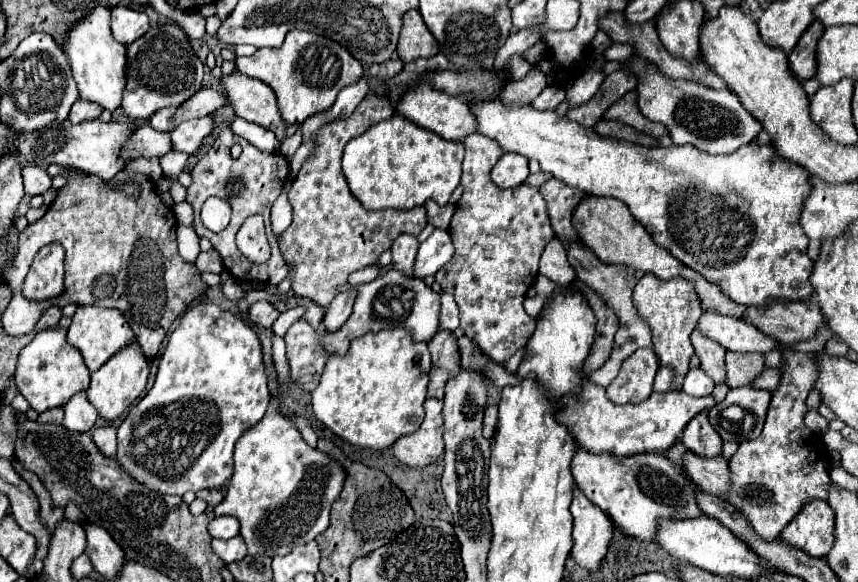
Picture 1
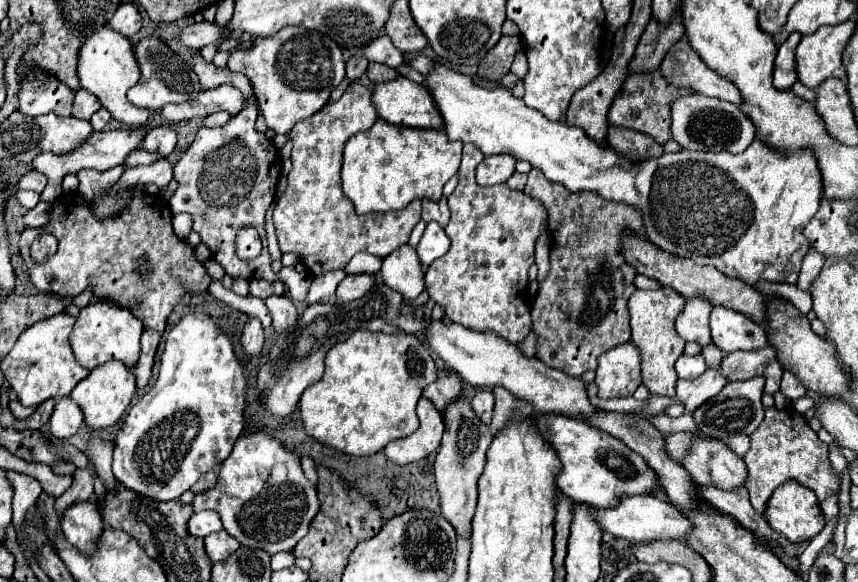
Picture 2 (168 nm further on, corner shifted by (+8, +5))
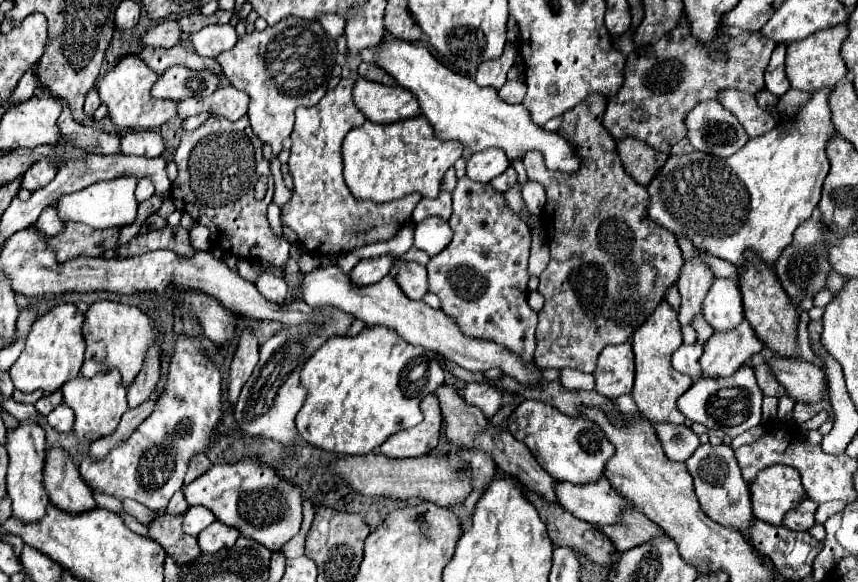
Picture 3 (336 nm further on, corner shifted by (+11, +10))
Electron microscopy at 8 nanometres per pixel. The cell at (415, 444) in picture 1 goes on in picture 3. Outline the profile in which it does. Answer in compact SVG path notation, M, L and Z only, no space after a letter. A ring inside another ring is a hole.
M428 395L422 399L420 409L424 413L424 421L412 429L398 431L396 435L388 437L380 451L388 457L420 457L426 455L430 449L436 447L442 427L442 415L438 407L438 399Z

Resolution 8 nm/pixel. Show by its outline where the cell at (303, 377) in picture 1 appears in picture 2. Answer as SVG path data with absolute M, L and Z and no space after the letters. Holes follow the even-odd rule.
M273 294L265 300L265 304L267 304L267 310L273 318L273 326L277 332L281 332L283 328L291 328L295 324L297 310L295 310L295 304L291 302L291 298Z

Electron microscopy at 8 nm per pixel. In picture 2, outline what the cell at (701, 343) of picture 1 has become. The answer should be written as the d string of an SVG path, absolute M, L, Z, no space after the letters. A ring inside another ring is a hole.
M701 296L687 298L685 308L675 320L675 330L679 332L679 336L683 336L683 340L693 340L701 346L711 342L711 334L709 334L711 308L713 306L707 302L707 298Z

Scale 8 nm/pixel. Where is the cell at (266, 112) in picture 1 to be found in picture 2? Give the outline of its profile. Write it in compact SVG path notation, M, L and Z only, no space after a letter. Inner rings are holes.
M193 54L189 58L189 66L199 76L199 82L205 90L217 88L219 84L231 84L231 86L239 88L251 104L255 102L251 98L251 84L247 82L247 76L243 76L239 72L231 72L229 68L217 68L213 62L207 62L201 54Z

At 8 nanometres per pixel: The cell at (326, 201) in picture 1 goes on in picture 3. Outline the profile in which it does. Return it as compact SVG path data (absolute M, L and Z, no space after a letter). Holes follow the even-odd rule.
M340 79L340 83L330 89L318 105L298 107L296 125L292 131L292 149L290 149L290 175L294 177L294 189L290 201L282 207L282 225L290 227L298 235L298 243L316 257L336 257L346 255L348 251L378 243L390 241L410 221L416 203L422 199L420 193L412 193L404 199L390 203L372 203L356 201L342 177L342 155L340 143L352 127L360 127L366 117L356 109L352 99L354 79Z

